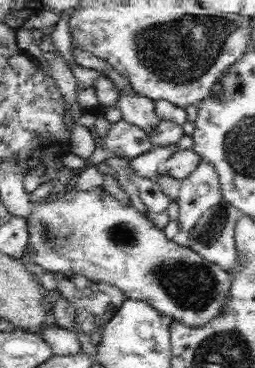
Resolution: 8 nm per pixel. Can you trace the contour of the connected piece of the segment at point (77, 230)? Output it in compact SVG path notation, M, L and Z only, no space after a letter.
M101 187L92 192L75 191L75 188L72 188L58 200L49 203L43 201L34 206L32 214L28 219L28 238L26 250L31 255L31 263L41 265L43 269L49 272L75 272L81 273L91 280L107 281L115 287L122 289L128 298L138 297L139 299L146 299L155 309L158 309L164 315L172 317L181 327L203 328L217 320L219 316L226 315L226 309L229 308L231 286L234 284L234 277L231 273L223 271L219 266L207 261L204 257L195 253L189 246L177 245L164 234L163 229L159 229L153 224L152 216L142 214L137 208L121 206L117 200L105 193Z

